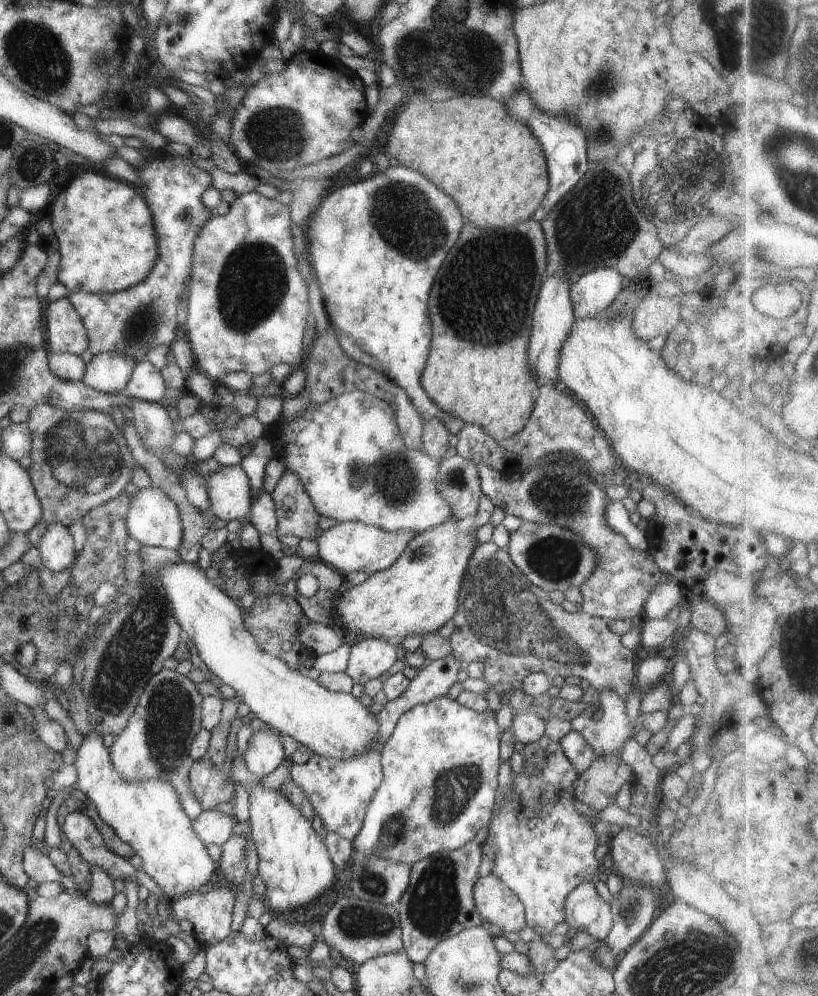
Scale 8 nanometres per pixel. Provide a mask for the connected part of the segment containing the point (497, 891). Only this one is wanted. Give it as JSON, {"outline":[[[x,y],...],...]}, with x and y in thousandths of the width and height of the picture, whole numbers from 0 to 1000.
{"outline":[[[604,876],[582,885],[577,902],[587,922],[608,929],[617,938],[636,936],[644,930],[638,905]]]}

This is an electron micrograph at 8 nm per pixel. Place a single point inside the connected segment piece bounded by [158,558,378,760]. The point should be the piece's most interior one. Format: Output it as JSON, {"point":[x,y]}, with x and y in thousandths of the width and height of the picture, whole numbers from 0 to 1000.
{"point":[411,728]}

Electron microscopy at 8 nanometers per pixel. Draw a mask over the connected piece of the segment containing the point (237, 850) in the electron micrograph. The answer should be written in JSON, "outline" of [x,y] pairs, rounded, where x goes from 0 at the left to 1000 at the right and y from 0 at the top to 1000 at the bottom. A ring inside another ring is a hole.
{"outline":[[[284,838],[279,845],[271,847],[270,860],[265,865],[265,871],[275,878],[276,884],[286,891],[295,892],[301,882],[301,847],[302,840]]]}

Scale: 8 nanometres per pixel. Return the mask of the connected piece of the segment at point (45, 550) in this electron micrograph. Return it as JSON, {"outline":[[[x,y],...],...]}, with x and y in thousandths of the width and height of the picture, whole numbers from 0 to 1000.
{"outline":[[[71,525],[57,528],[45,550],[51,568],[64,574],[76,574],[86,570],[95,556],[83,529]]]}

